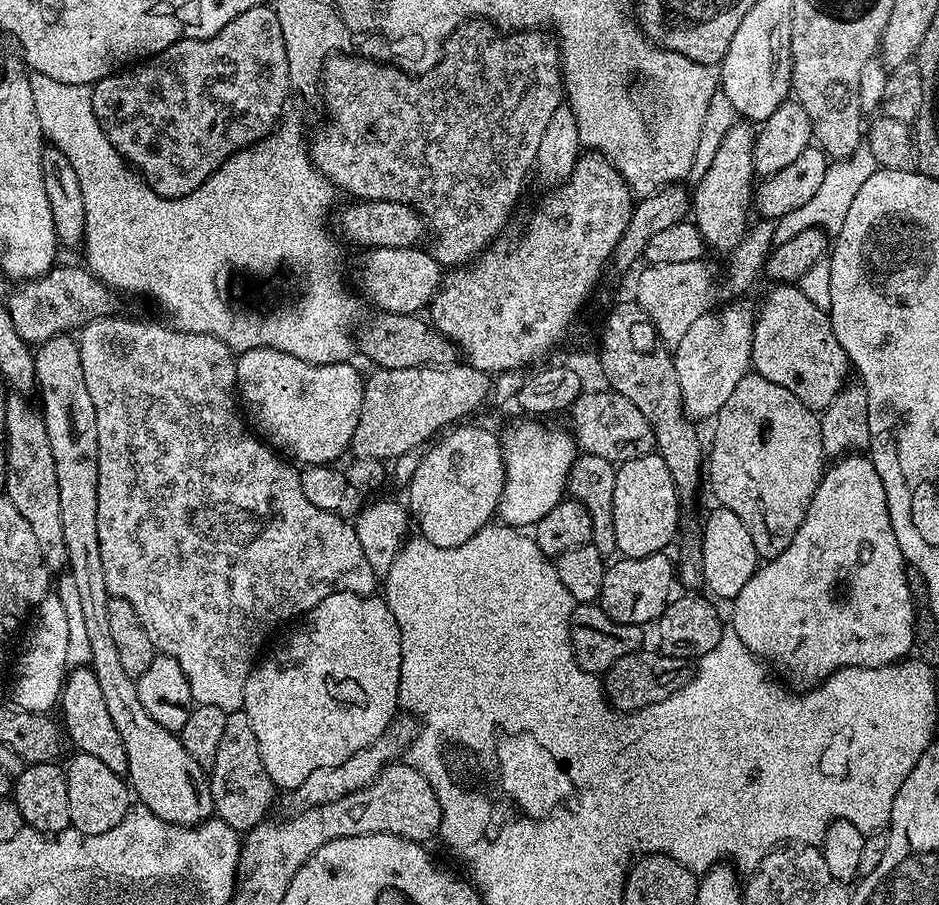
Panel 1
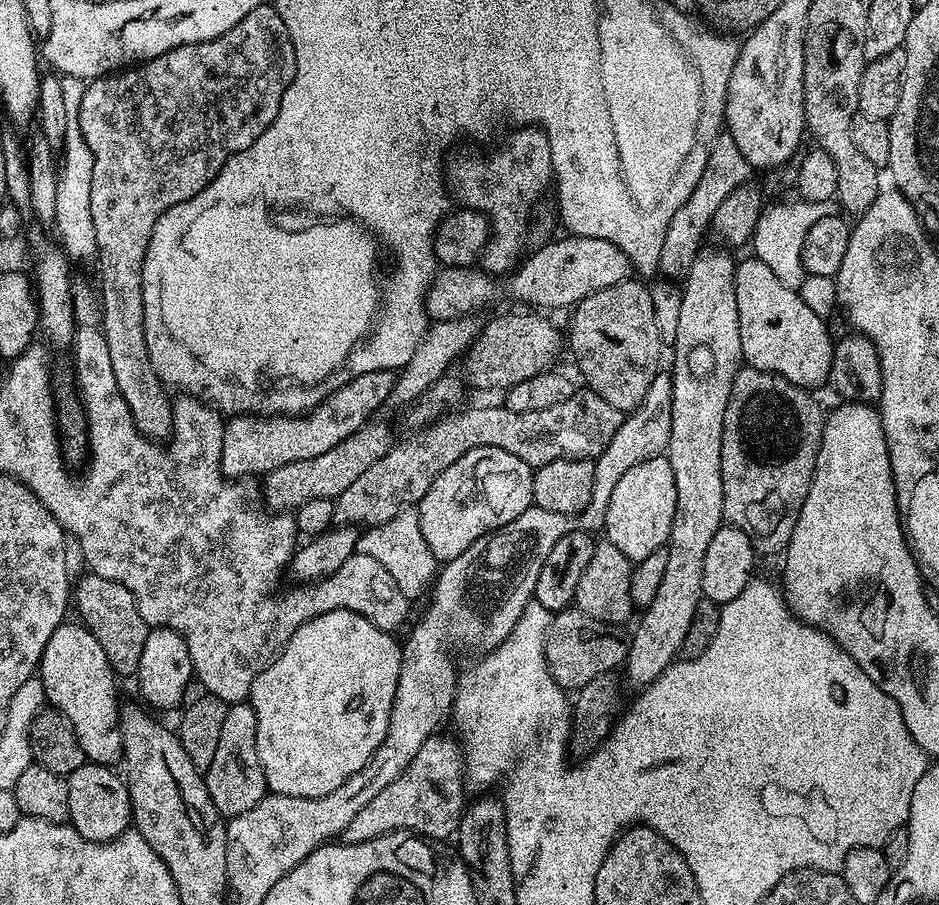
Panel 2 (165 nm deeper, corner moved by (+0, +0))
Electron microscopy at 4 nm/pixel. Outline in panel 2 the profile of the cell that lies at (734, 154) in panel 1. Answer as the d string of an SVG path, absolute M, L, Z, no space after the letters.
M701 251L697 255L696 260L690 266L688 275L682 281L682 291L680 292L681 308L678 310L678 330L674 351L672 356L672 368L670 367L670 375L672 377L672 421L670 422L670 442L668 443L667 457L670 466L674 470L674 486L676 487L676 509L674 510L674 522L672 529L668 535L666 554L666 570L662 577L662 587L658 589L658 595L655 596L654 602L650 602L650 606L643 613L644 616L640 621L637 619L636 633L630 636L628 645L628 659L626 661L626 669L628 668L628 680L632 684L640 684L639 686L647 686L653 684L663 672L674 663L681 655L680 647L682 642L686 642L686 633L690 630L690 622L694 618L694 610L698 610L698 602L704 599L704 591L702 590L702 562L706 562L706 546L710 546L710 538L714 538L714 534L725 523L724 518L724 495L722 494L722 430L724 429L724 415L726 414L726 406L730 402L730 390L734 386L734 378L739 374L744 355L742 354L742 338L740 337L740 327L738 326L738 298L734 294L734 274L736 273L737 261L732 260L733 253L728 252L707 252Z

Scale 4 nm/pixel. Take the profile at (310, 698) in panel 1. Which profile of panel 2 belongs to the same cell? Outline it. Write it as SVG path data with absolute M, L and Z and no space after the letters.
M354 610L318 614L318 618L310 618L310 622L294 630L276 659L258 674L250 697L258 718L258 762L262 762L269 793L298 798L325 796L330 790L338 790L346 778L358 774L370 762L386 738L390 710L398 690L402 644L396 638Z

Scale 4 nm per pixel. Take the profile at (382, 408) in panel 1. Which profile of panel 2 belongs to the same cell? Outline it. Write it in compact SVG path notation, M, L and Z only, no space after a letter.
M387 423L363 424L358 431L350 434L350 438L338 442L334 450L326 450L326 454L318 454L318 458L306 458L302 462L286 462L286 466L278 466L278 470L263 477L263 503L273 512L288 514L314 498L335 501L342 490L348 489L362 475L362 470L370 470L370 466L374 466L378 458L382 458L392 449L394 437L388 428L390 427Z

